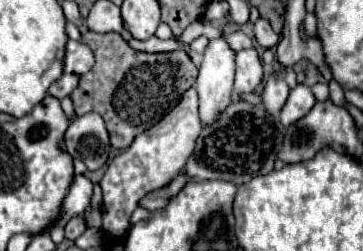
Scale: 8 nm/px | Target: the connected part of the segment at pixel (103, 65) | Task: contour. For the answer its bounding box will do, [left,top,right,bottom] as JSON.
[71,30,197,150]

